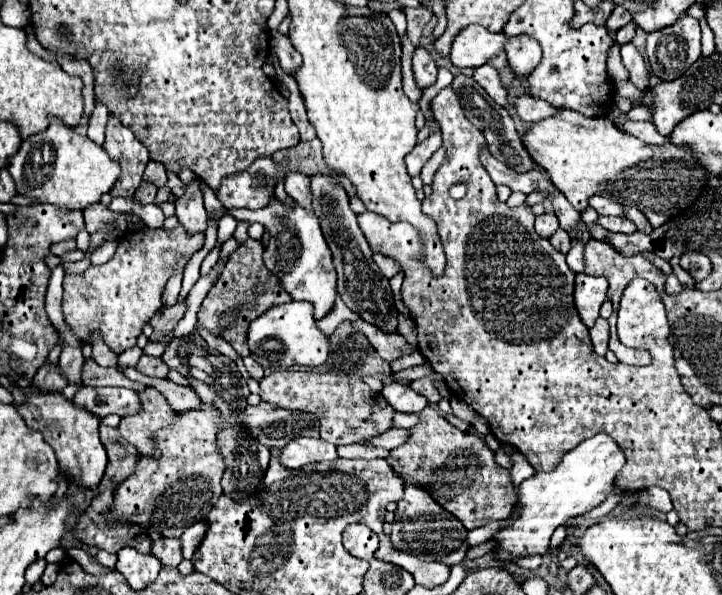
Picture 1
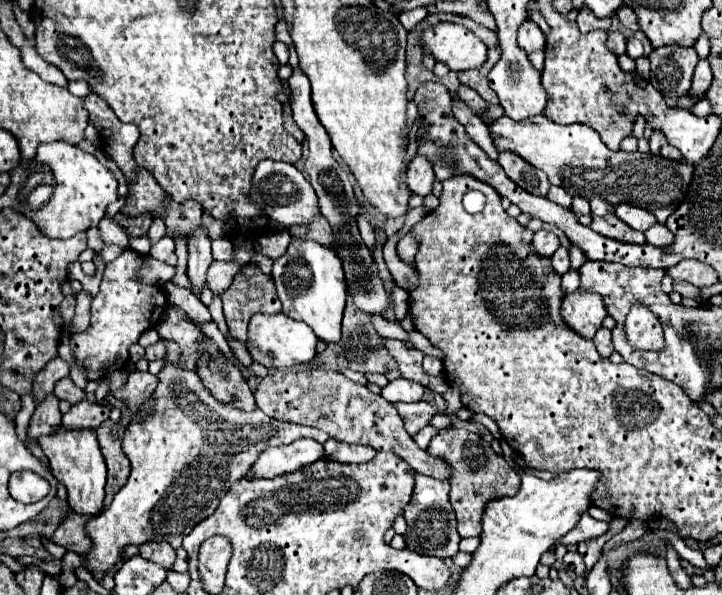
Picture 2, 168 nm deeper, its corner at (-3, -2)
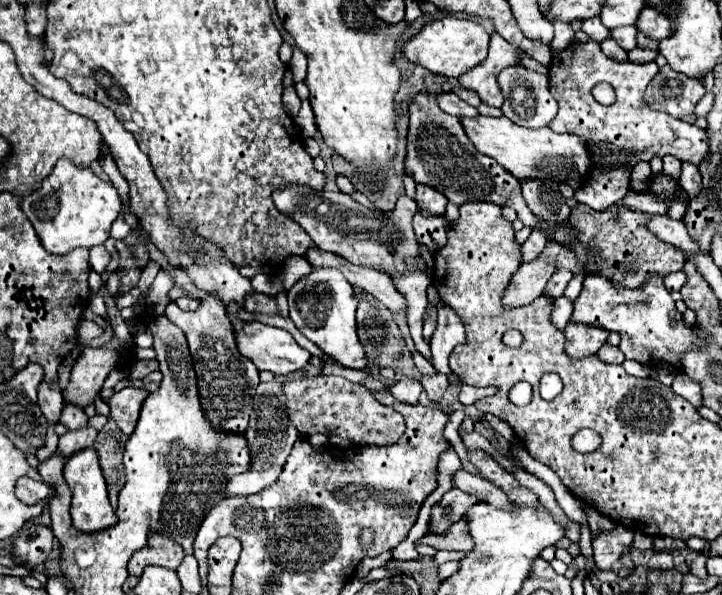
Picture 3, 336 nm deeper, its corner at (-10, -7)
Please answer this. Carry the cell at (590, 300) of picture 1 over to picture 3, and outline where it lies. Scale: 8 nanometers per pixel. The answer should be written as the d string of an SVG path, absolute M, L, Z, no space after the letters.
M570 323L564 335L566 335L566 353L572 359L596 355L598 349L608 339L608 331L600 331L598 327L576 327L576 323Z

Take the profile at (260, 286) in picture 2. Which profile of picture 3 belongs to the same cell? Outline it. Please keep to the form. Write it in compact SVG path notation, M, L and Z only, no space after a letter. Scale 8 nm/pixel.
M254 293L246 299L246 305L244 305L246 311L252 311L252 313L264 313L264 315L278 315L278 307L276 307L276 301L268 295L260 295L260 293Z

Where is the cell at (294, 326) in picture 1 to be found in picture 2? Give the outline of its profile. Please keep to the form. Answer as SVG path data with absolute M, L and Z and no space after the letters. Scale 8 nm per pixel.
M255 314L249 322L249 338L247 338L247 350L251 358L265 368L289 368L297 364L307 364L317 354L317 342L319 338L313 334L313 330L299 320L289 318L287 314Z

